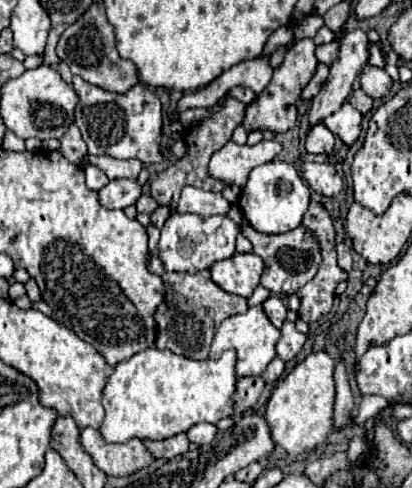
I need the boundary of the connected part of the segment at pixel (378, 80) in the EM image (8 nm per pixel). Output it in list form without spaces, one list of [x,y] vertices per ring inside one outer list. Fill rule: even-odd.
[[[365,65],[361,71],[361,89],[371,97],[371,99],[381,99],[389,93],[391,89],[391,77],[373,65]]]

